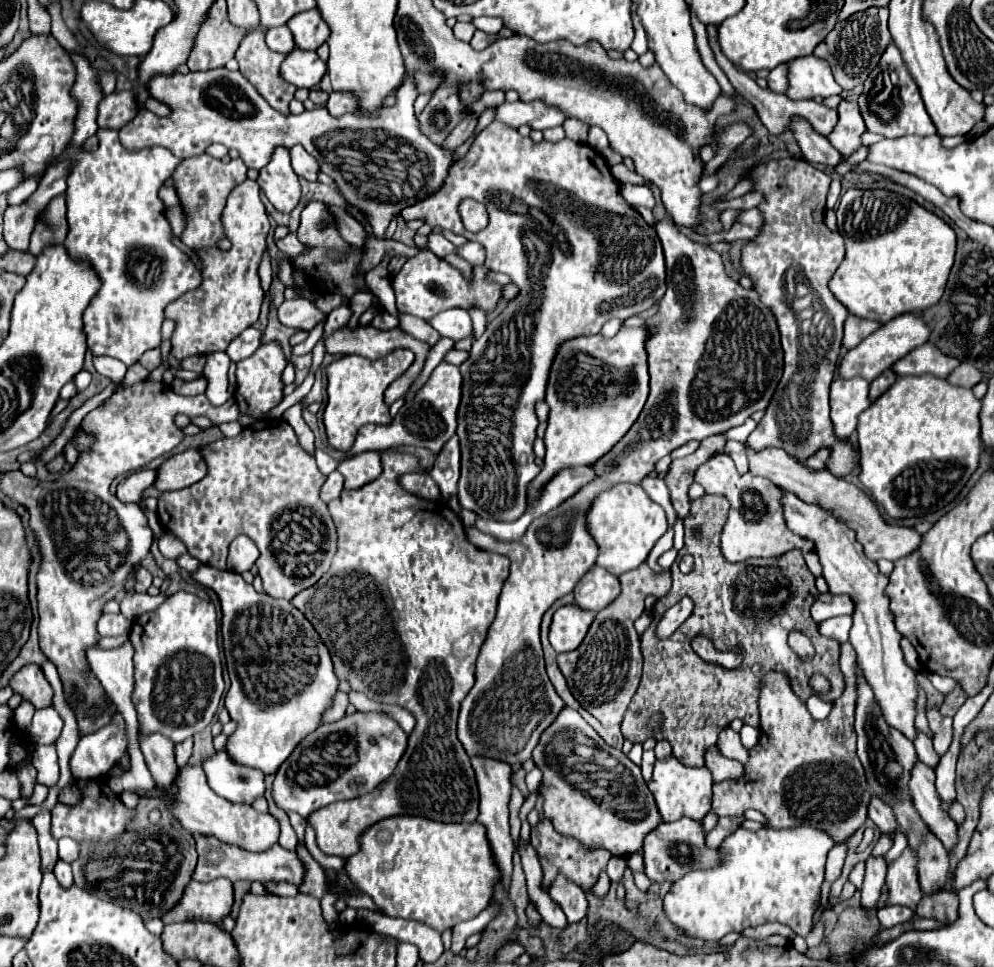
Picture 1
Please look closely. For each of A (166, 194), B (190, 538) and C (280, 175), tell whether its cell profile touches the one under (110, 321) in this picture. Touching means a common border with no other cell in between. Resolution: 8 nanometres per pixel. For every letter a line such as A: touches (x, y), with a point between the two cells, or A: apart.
A: touches (160, 198)
B: apart
C: apart

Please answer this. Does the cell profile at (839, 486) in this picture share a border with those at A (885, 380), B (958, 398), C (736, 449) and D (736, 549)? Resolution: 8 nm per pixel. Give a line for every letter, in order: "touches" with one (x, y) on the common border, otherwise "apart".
A: apart
B: touches (876, 503)
C: touches (746, 457)
D: touches (767, 478)

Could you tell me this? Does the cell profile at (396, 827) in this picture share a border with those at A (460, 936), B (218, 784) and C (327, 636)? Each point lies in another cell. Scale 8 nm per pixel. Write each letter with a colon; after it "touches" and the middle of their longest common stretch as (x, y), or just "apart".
A: touches (472, 918)
B: apart
C: touches (407, 814)

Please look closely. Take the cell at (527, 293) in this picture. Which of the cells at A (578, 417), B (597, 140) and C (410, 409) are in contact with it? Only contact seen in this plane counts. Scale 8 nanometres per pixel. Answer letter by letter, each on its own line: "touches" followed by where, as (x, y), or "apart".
A: touches (557, 355)
B: touches (592, 147)
C: touches (459, 401)

